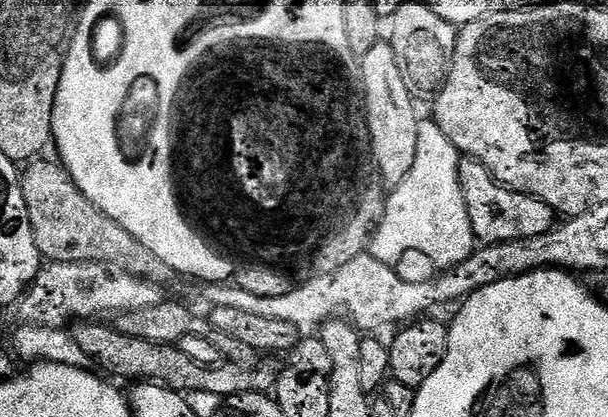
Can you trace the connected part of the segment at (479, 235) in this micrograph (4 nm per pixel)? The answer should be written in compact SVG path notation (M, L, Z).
M462 160L458 164L457 175L473 236L481 245L532 239L534 235L543 235L554 228L555 214L551 207L547 207L547 203L525 193L514 193L505 185L501 185L479 161Z

